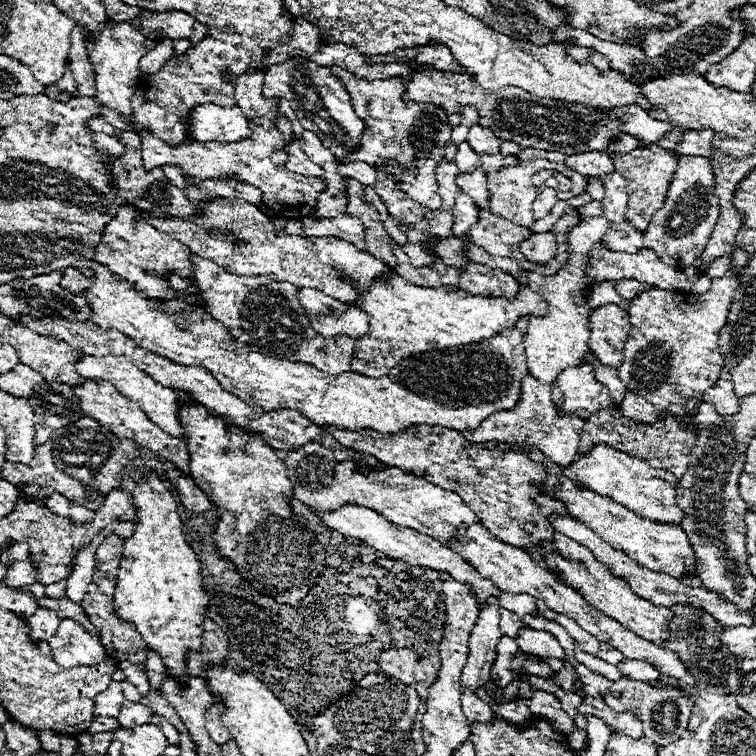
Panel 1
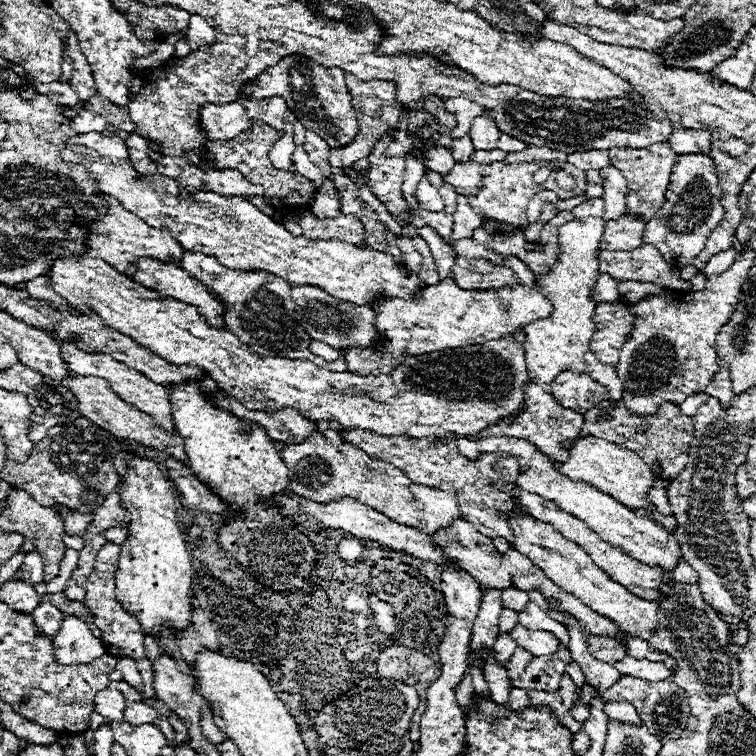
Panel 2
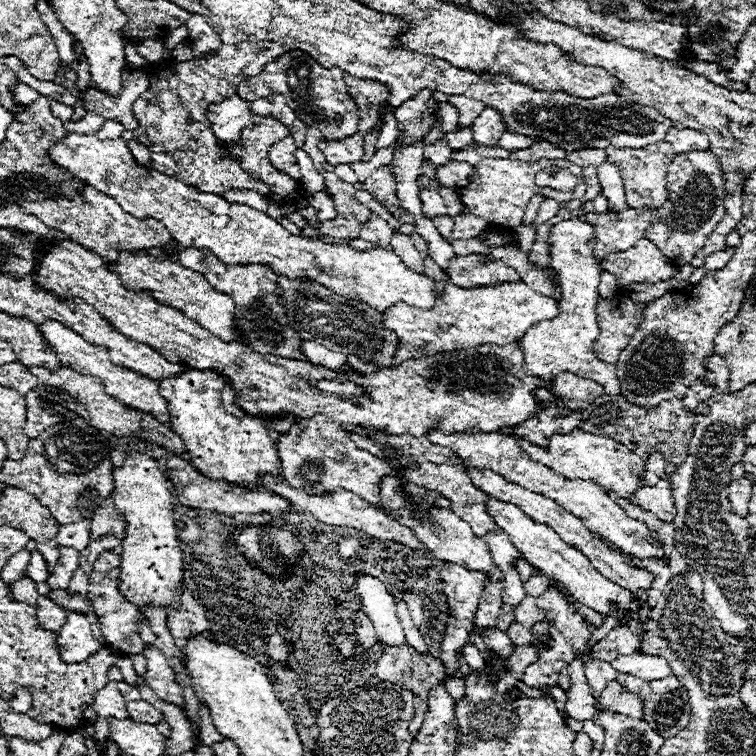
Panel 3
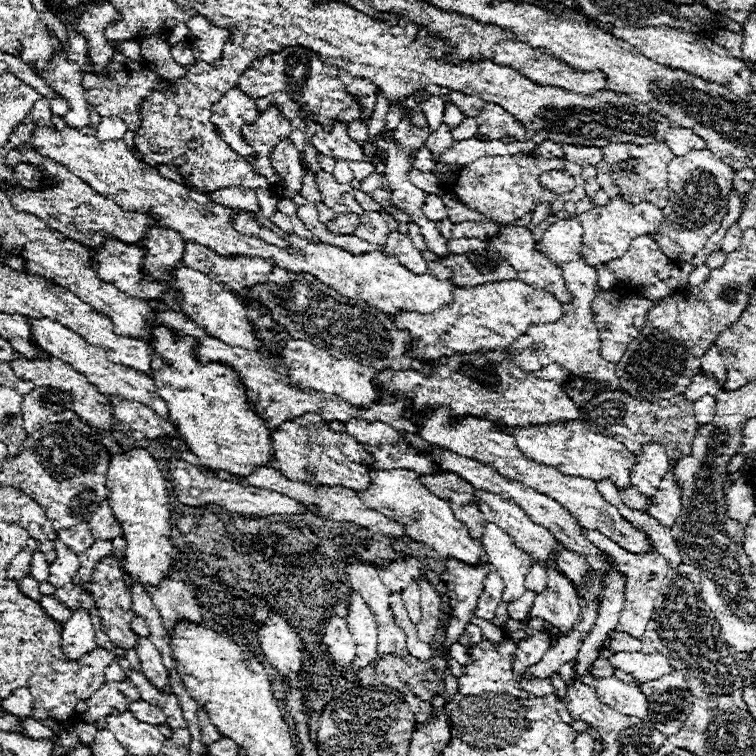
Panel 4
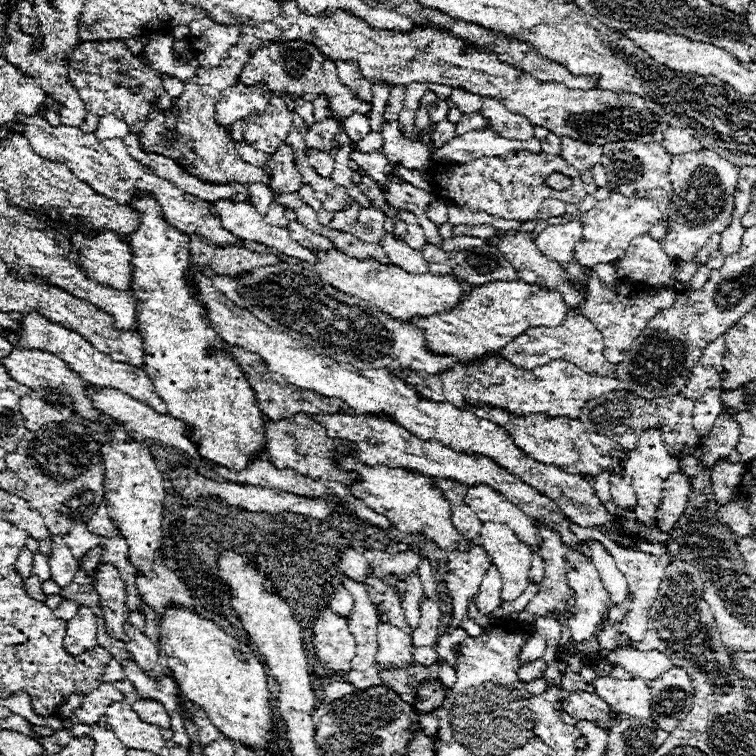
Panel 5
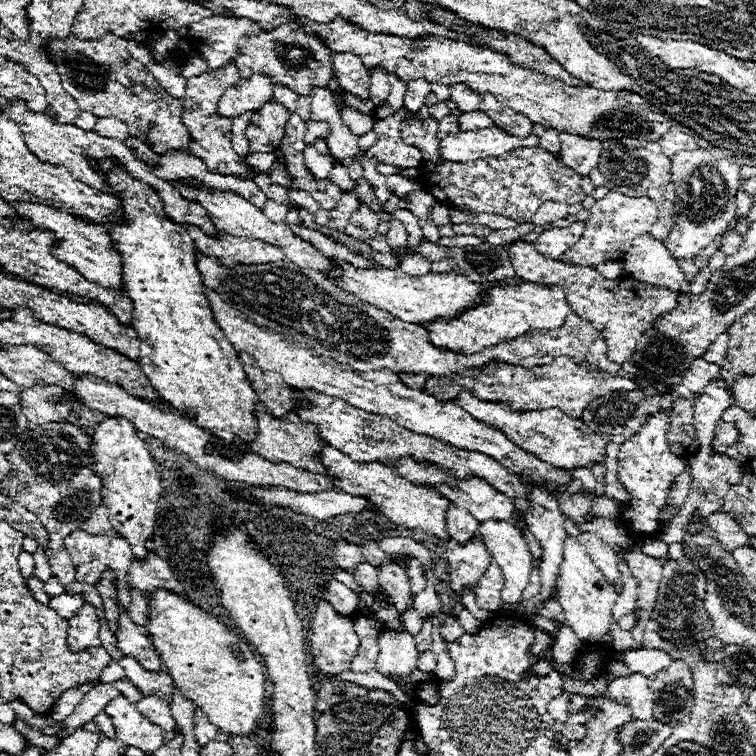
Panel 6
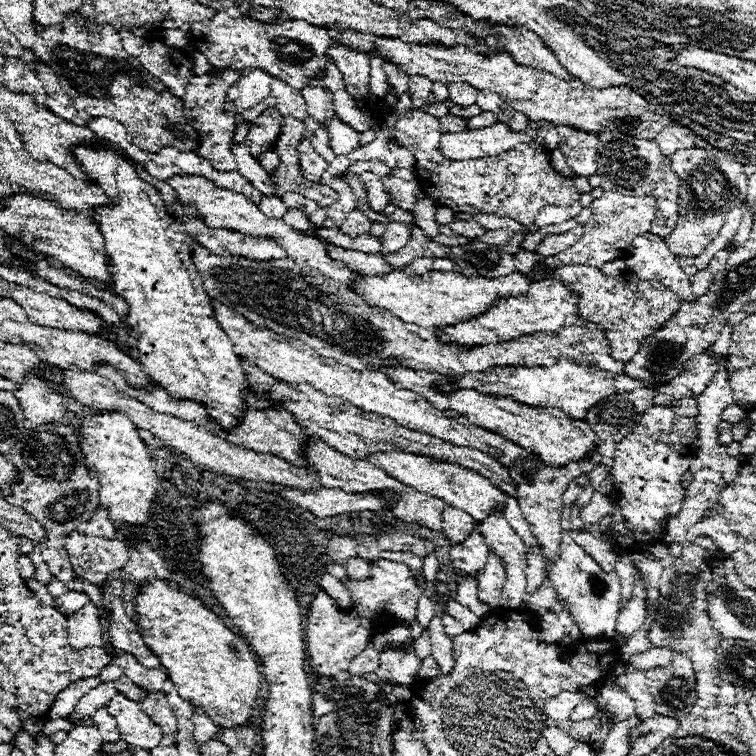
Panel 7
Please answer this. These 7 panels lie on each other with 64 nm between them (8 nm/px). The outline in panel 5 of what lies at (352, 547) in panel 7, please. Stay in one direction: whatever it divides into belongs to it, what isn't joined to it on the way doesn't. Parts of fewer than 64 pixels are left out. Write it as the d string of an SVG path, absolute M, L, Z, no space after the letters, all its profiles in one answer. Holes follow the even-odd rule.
M346 548L346 550L340 554L340 564L338 564L338 566L340 566L340 570L342 570L344 574L348 574L350 578L362 582L364 576L366 576L366 568L368 568L370 564L368 564L368 560L366 560L360 552L356 552L354 548Z

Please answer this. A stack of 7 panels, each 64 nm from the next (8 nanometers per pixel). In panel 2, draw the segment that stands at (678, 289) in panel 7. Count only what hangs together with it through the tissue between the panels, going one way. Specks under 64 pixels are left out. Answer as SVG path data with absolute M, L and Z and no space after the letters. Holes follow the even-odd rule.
M642 244L638 246L634 252L606 252L606 250L600 250L598 252L598 260L600 260L600 270L602 274L610 274L616 282L626 282L626 280L634 280L634 282L652 282L652 284L658 284L658 286L664 286L668 290L702 290L704 288L704 280L706 276L704 274L698 274L696 278L692 280L680 280L678 276L678 270L668 264L662 254L652 246L652 244Z

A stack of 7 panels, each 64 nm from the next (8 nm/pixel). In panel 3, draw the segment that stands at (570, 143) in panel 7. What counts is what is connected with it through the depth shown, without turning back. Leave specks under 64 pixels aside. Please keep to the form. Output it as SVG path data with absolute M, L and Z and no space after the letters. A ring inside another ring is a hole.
M572 150L566 152L566 160L586 168L586 166L600 166L602 162L606 162L606 154L604 150Z

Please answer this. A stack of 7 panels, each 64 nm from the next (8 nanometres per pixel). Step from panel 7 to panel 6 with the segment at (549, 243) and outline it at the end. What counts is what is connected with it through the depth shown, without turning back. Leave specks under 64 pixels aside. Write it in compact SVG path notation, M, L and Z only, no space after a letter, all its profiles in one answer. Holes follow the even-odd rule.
M574 222L568 228L552 228L552 230L544 230L538 240L534 242L534 248L548 260L560 260L562 254L574 244L578 242L578 238L584 232L584 224L582 222Z

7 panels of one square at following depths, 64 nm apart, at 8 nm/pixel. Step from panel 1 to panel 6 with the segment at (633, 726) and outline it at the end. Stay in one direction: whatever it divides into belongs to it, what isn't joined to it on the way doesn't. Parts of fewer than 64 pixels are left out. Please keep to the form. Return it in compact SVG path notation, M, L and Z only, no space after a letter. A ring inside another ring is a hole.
M630 674L626 678L616 678L608 684L606 696L616 698L618 702L628 702L632 706L634 714L640 714L640 710L652 710L652 694L646 686L646 676L642 674Z

